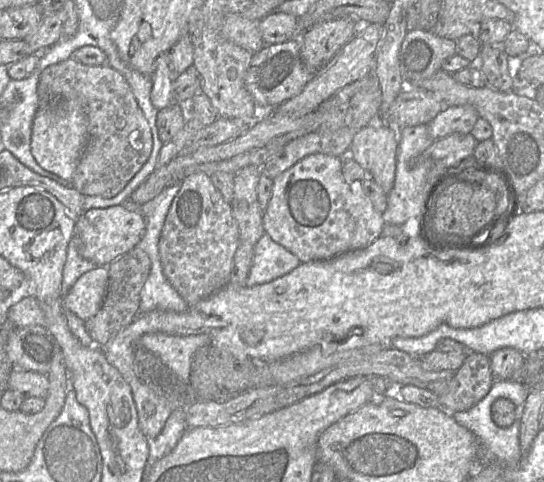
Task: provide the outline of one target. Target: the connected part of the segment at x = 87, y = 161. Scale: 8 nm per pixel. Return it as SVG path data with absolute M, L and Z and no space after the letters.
M69 58L41 72L37 94L39 108L72 104L86 117L87 144L71 186L84 196L115 197L146 163L153 142L149 124L125 78L107 63L85 65Z

